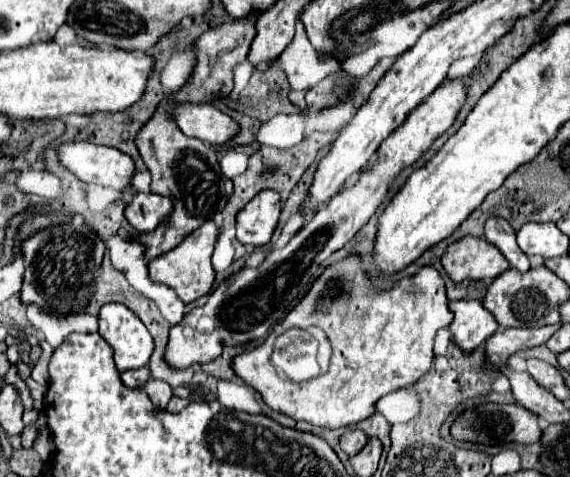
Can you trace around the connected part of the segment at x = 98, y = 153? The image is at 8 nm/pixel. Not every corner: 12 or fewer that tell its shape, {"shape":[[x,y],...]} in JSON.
{"shape":[[89,141],[59,145],[59,163],[117,191],[135,175],[129,155]]}

